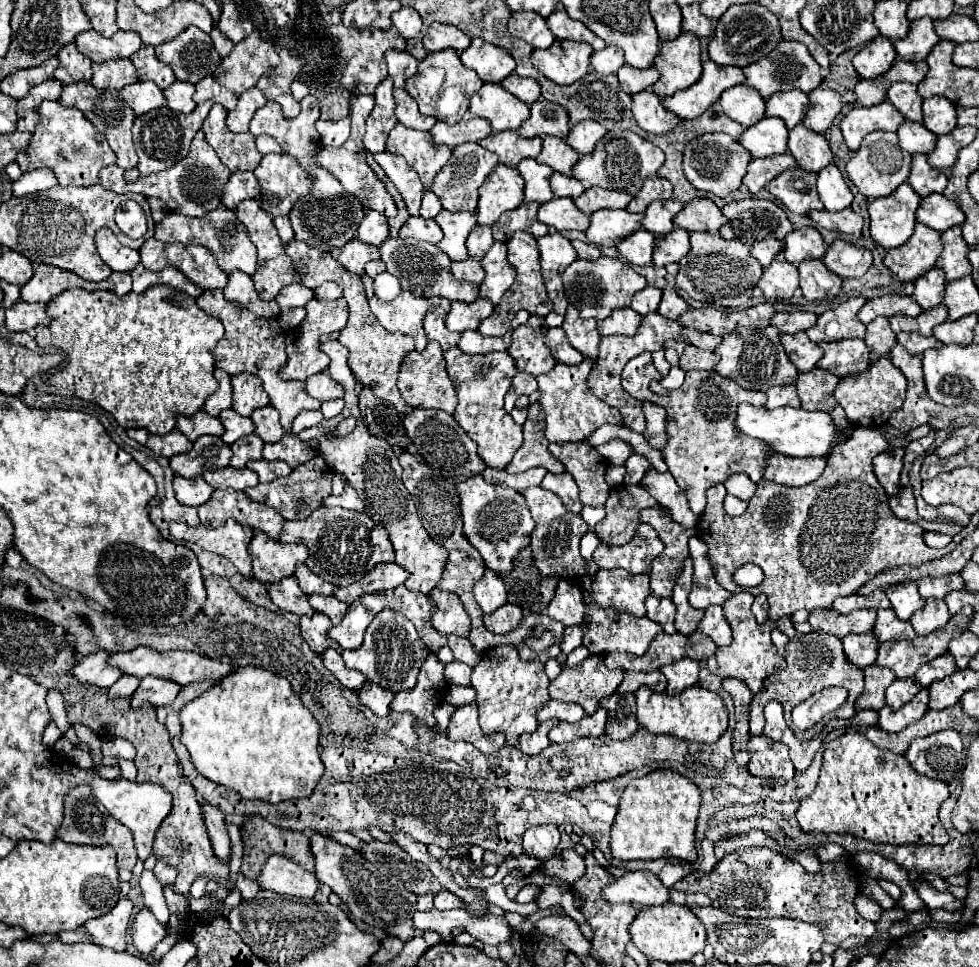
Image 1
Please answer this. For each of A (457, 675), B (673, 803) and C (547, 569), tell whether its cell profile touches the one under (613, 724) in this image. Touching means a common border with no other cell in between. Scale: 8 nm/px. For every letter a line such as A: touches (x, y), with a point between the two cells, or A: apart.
A: apart
B: apart
C: apart

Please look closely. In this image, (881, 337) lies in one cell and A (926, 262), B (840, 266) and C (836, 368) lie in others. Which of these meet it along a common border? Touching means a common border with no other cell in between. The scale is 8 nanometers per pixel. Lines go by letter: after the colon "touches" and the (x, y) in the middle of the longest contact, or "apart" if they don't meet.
A: apart
B: apart
C: touches (868, 349)

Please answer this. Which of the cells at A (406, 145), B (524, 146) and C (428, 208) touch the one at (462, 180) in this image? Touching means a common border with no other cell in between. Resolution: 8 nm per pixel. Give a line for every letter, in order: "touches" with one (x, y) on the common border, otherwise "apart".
A: touches (441, 169)
B: touches (489, 150)
C: touches (438, 197)

